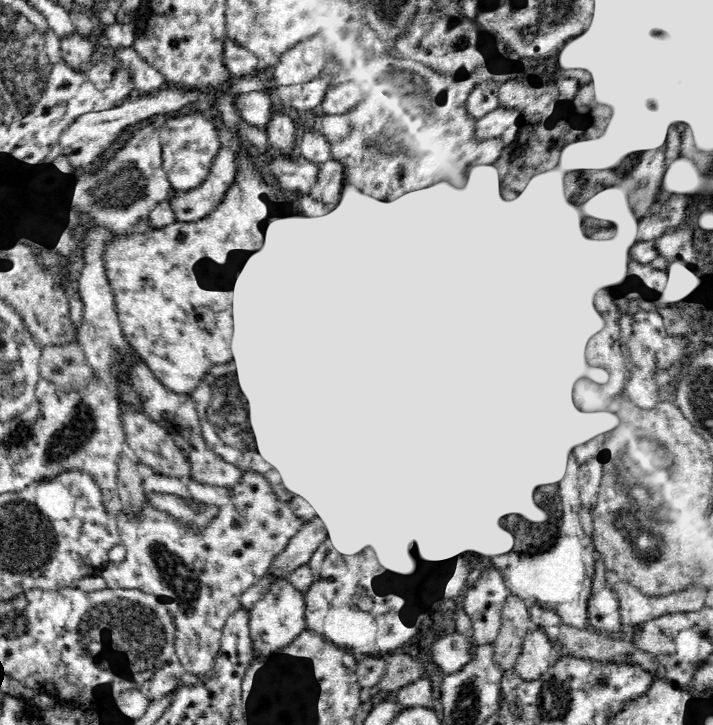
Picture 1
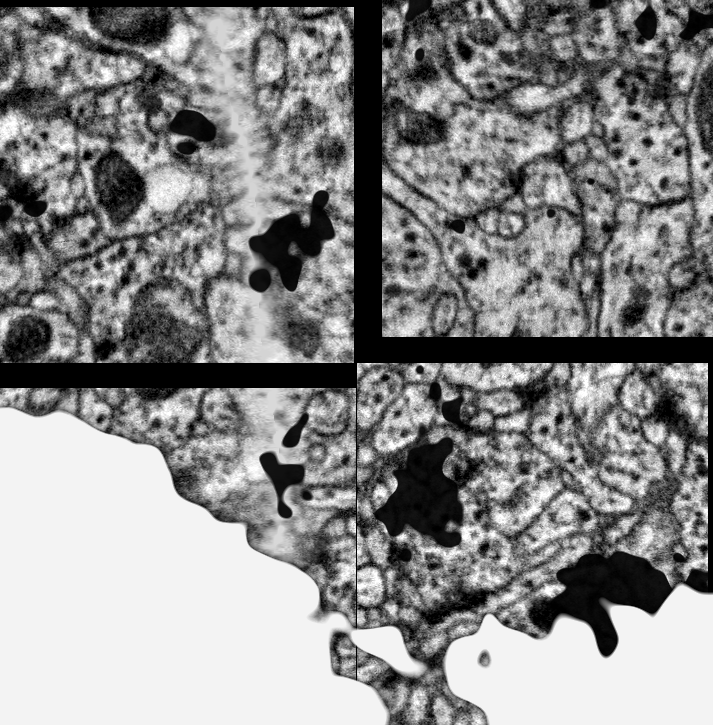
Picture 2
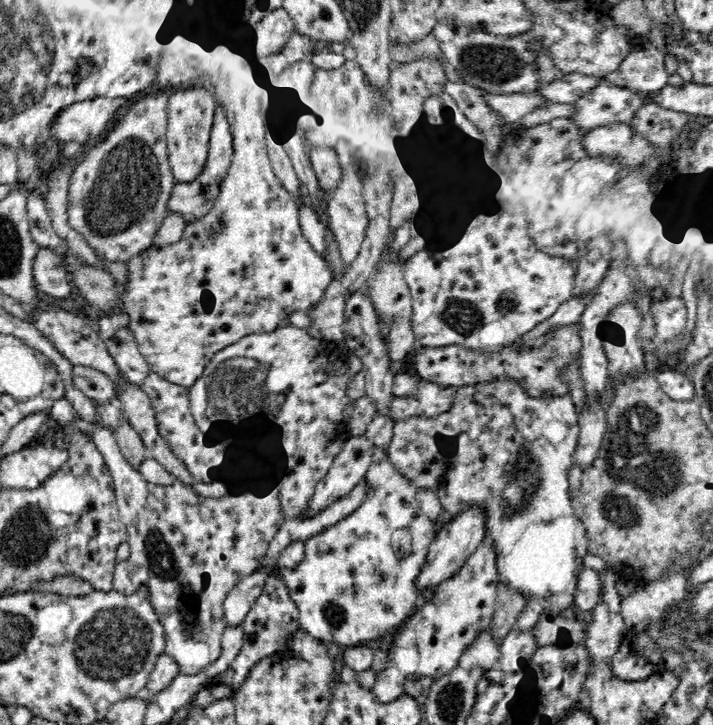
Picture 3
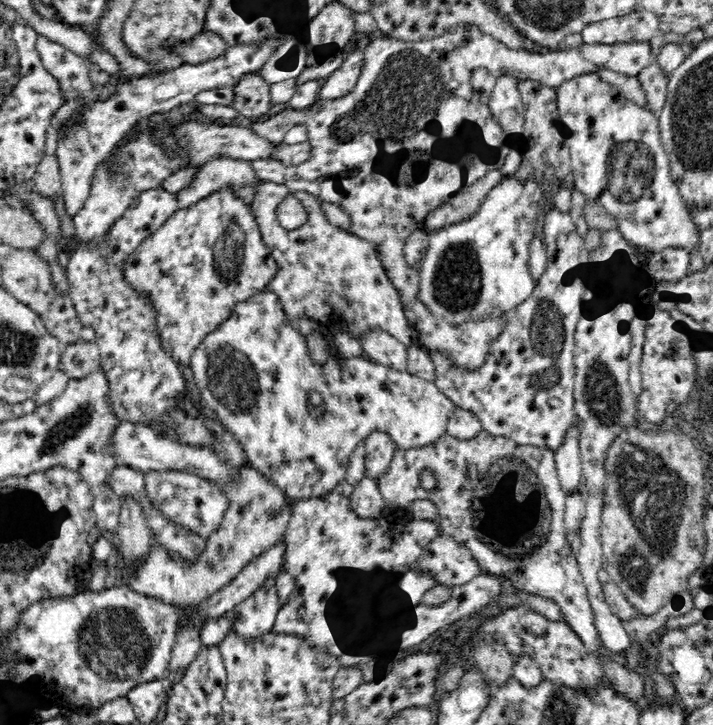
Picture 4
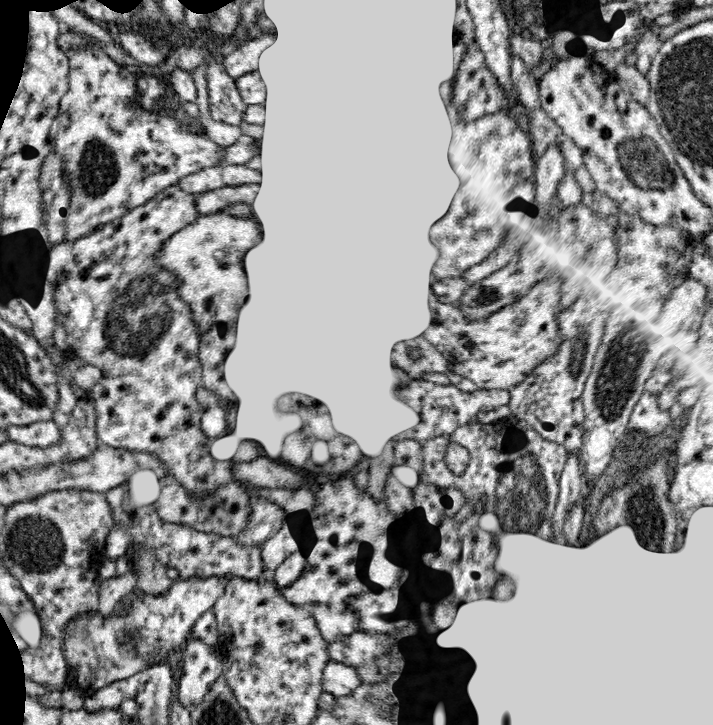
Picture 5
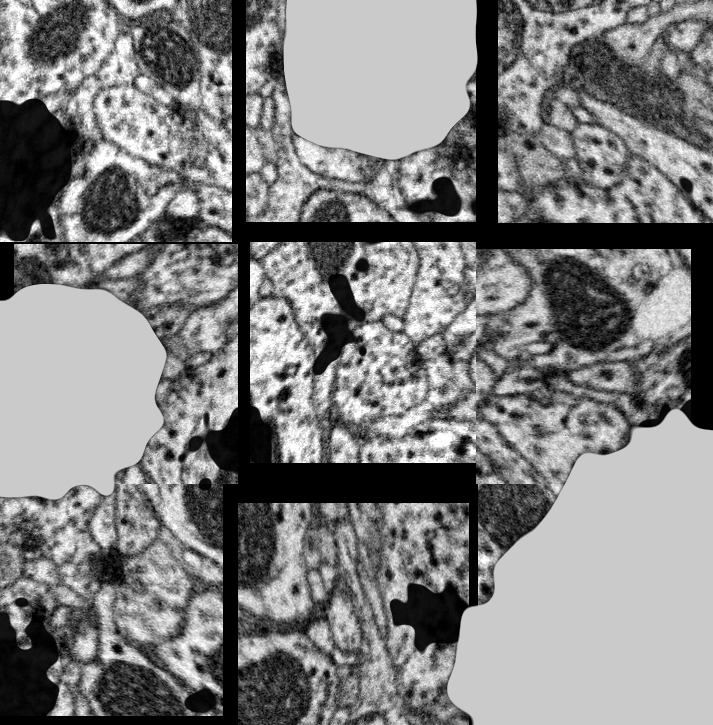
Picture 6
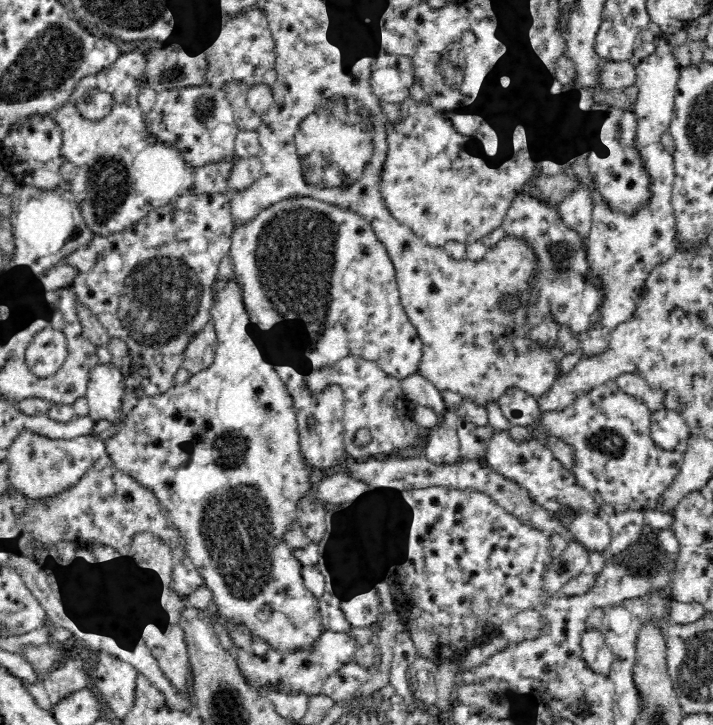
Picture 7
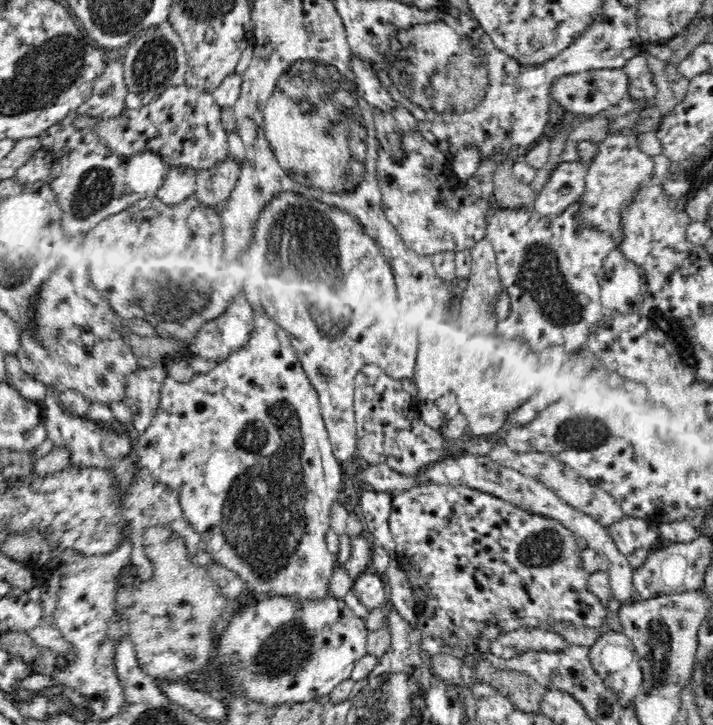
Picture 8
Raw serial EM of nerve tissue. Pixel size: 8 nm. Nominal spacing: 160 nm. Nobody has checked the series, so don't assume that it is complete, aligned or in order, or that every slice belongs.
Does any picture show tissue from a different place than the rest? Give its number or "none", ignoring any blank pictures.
none

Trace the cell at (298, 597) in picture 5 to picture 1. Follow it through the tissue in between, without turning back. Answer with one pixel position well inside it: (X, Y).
(364, 595)

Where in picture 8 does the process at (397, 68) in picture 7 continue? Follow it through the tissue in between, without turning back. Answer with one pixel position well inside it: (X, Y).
(377, 97)

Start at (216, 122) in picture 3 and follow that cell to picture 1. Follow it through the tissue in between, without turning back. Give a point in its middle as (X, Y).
(194, 206)

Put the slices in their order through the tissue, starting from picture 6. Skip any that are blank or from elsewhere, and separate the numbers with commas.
6, 8, 7, 2, 5, 4, 1, 3

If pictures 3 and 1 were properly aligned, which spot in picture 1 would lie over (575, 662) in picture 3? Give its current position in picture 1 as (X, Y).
(583, 668)

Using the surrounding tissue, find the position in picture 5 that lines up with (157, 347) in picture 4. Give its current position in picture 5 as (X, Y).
(163, 358)

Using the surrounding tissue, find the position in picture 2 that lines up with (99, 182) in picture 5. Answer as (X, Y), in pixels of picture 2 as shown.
(127, 196)

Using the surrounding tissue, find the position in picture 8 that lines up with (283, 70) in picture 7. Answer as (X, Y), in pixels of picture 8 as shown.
(255, 49)

